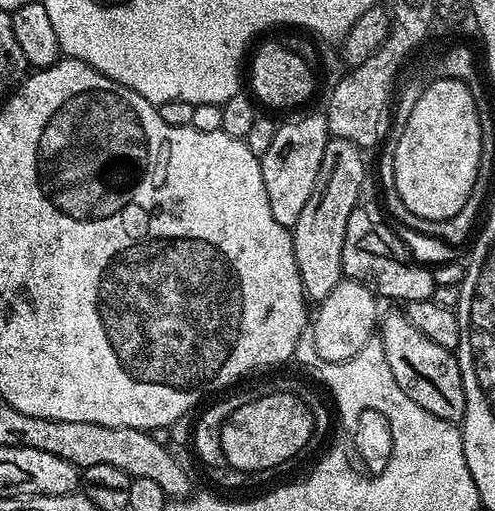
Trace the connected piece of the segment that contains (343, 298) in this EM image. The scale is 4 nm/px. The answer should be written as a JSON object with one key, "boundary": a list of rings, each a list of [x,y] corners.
{"boundary":[[[342,279],[329,294],[318,303],[317,314],[311,324],[312,352],[327,362],[348,361],[360,352],[365,342],[372,339],[379,324],[378,297],[371,288],[356,280]]]}

